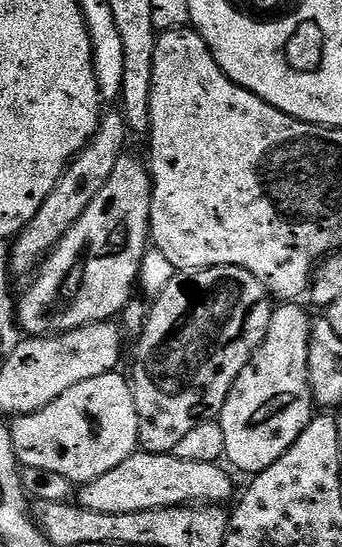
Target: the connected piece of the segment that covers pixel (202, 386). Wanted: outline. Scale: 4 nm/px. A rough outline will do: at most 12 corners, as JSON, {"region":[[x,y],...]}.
{"region":[[243,267],[174,272],[131,384],[144,452],[220,418],[271,327]]}

